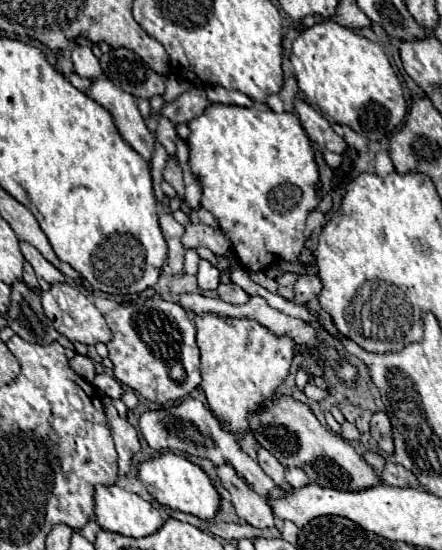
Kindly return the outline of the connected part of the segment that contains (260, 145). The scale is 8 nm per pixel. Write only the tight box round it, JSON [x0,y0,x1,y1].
[186,104,320,270]

